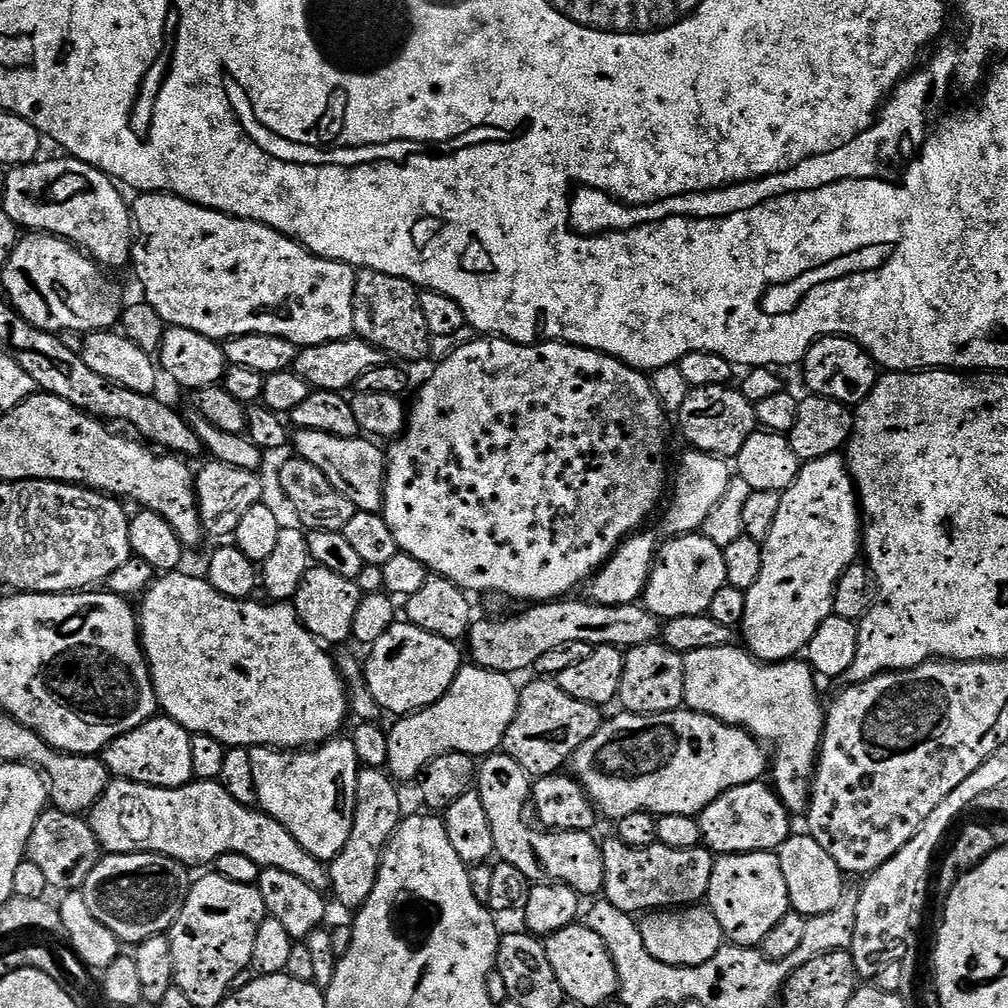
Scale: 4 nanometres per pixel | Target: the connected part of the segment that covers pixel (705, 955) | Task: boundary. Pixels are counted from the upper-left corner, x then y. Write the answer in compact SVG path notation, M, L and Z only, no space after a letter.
M704 904L647 913L639 925L642 940L650 954L670 965L700 965L709 961L724 946L726 938L711 908Z

